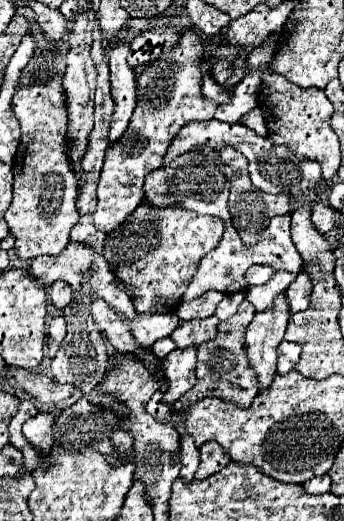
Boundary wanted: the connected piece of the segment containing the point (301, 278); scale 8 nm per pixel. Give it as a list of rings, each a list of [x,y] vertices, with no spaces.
[[[299,272],[297,278],[289,284],[289,288],[285,292],[291,314],[295,314],[299,310],[307,310],[309,296],[311,296],[311,280],[309,280],[309,276],[305,272]]]

